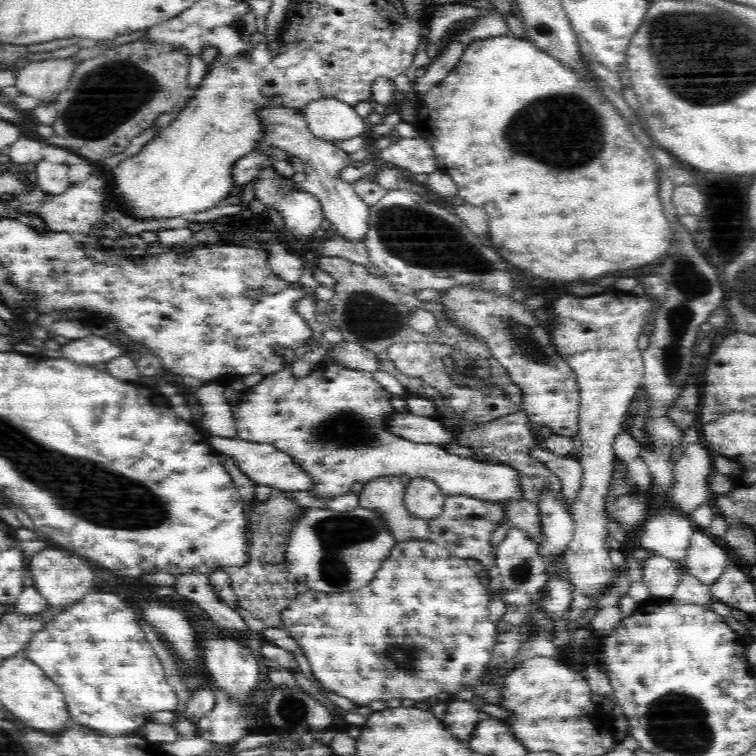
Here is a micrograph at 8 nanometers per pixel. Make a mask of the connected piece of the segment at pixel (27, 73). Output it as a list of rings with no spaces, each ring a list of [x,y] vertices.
[[[72,58],[28,62],[20,67],[14,86],[22,96],[56,96],[68,84],[76,65]]]

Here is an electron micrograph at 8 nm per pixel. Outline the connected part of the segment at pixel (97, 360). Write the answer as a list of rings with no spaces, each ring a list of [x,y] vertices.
[[[90,335],[70,341],[59,348],[62,358],[70,359],[78,364],[100,367],[106,361],[126,354],[124,347],[114,345],[105,337]]]

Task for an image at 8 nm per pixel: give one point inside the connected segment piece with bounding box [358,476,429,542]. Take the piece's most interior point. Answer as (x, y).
(386, 494)

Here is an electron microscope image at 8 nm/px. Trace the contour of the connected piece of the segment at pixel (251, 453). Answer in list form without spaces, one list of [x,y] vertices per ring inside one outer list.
[[[212,435],[210,438],[210,446],[220,454],[227,454],[234,460],[234,464],[246,474],[248,478],[253,480],[255,484],[262,486],[277,487],[278,490],[308,490],[313,488],[314,478],[310,471],[306,471],[300,461],[296,461],[293,455],[284,450],[278,450],[277,447],[265,442],[248,442],[238,437],[219,437]]]

